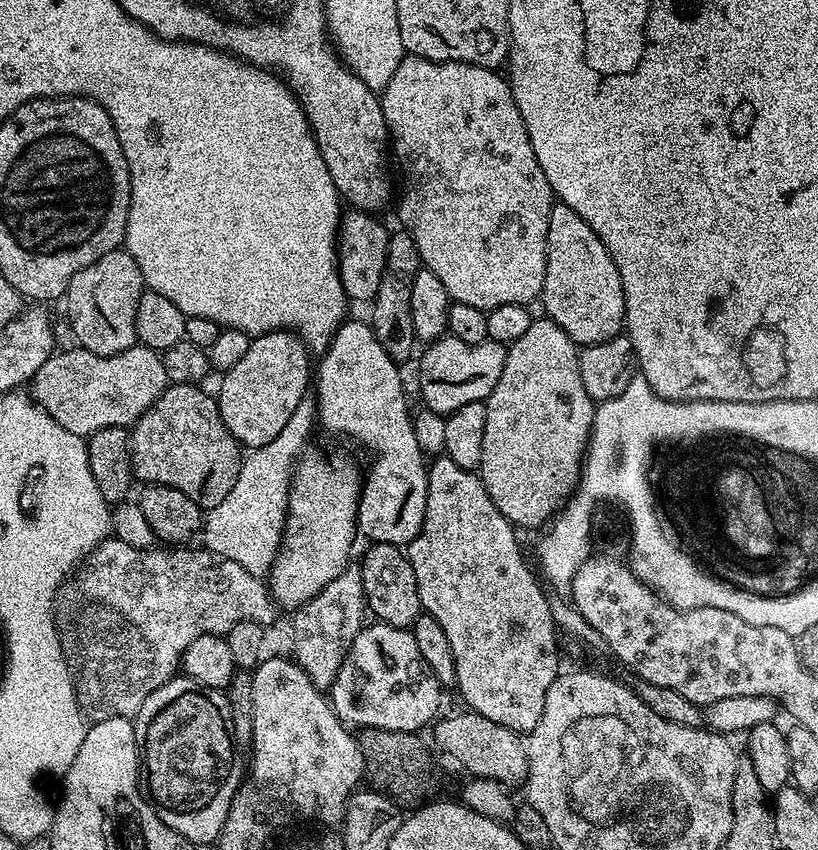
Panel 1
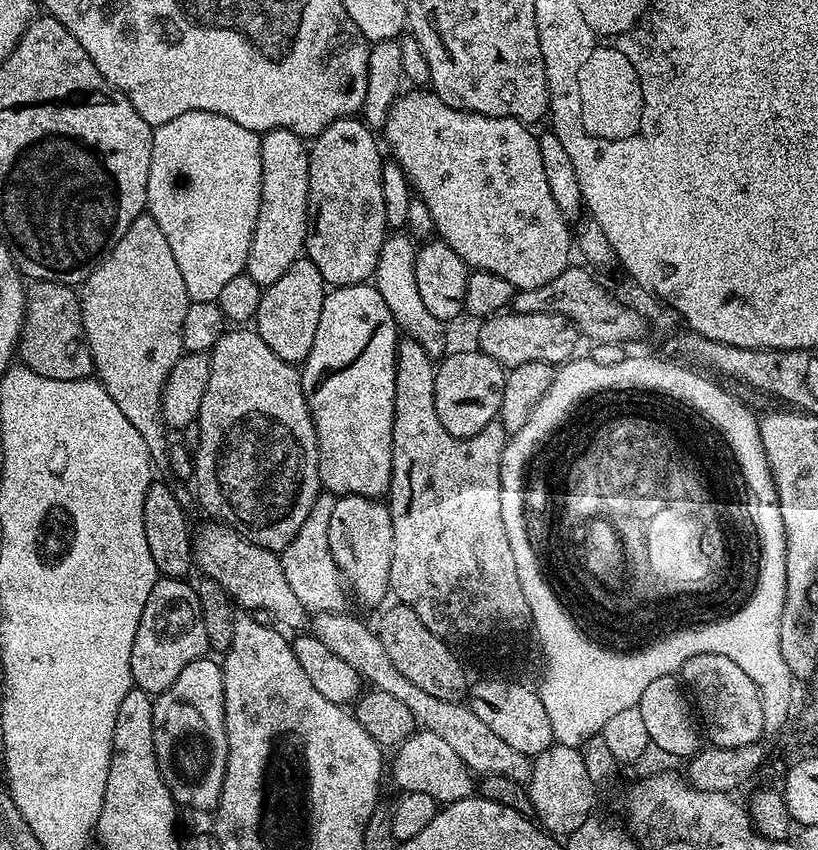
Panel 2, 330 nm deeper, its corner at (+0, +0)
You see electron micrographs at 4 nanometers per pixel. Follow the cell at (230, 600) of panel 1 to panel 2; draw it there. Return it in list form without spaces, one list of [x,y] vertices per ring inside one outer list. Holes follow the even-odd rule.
[[[318,612],[311,617],[310,632],[317,636],[322,646],[334,650],[342,662],[346,662],[353,668],[363,681],[368,680],[373,689],[377,692],[390,694],[390,698],[398,698],[412,712],[413,721],[423,731],[438,734],[448,745],[457,752],[458,758],[466,762],[466,766],[477,777],[501,776],[502,778],[514,778],[524,782],[531,777],[533,761],[522,755],[514,746],[502,742],[478,714],[474,714],[467,703],[442,702],[442,698],[434,698],[426,694],[419,686],[414,686],[410,678],[405,678],[398,671],[398,666],[390,662],[390,654],[386,654],[386,646],[382,646],[379,635],[372,632],[360,620],[355,620],[349,614],[333,614],[330,612]]]

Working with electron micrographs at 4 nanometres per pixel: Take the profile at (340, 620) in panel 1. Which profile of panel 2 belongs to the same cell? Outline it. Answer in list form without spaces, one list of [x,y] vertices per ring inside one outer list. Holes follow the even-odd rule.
[[[365,496],[337,497],[330,512],[327,542],[347,587],[364,604],[372,606],[389,595],[390,563],[393,558],[393,520],[387,505]]]

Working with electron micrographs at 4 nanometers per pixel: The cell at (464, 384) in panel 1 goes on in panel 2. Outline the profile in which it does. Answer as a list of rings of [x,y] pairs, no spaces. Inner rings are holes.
[[[509,311],[499,316],[489,316],[479,325],[476,340],[479,351],[494,358],[504,369],[517,368],[526,362],[546,362],[559,366],[575,357],[576,343],[582,340],[576,325],[558,314],[518,314]]]

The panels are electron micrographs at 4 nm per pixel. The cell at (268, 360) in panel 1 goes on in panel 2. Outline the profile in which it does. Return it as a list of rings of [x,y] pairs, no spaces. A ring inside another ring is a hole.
[[[306,258],[298,259],[278,282],[262,291],[262,302],[258,302],[254,330],[286,362],[300,366],[314,346],[314,334],[318,334],[318,318],[322,318],[322,302],[326,295],[326,285],[318,266]]]

